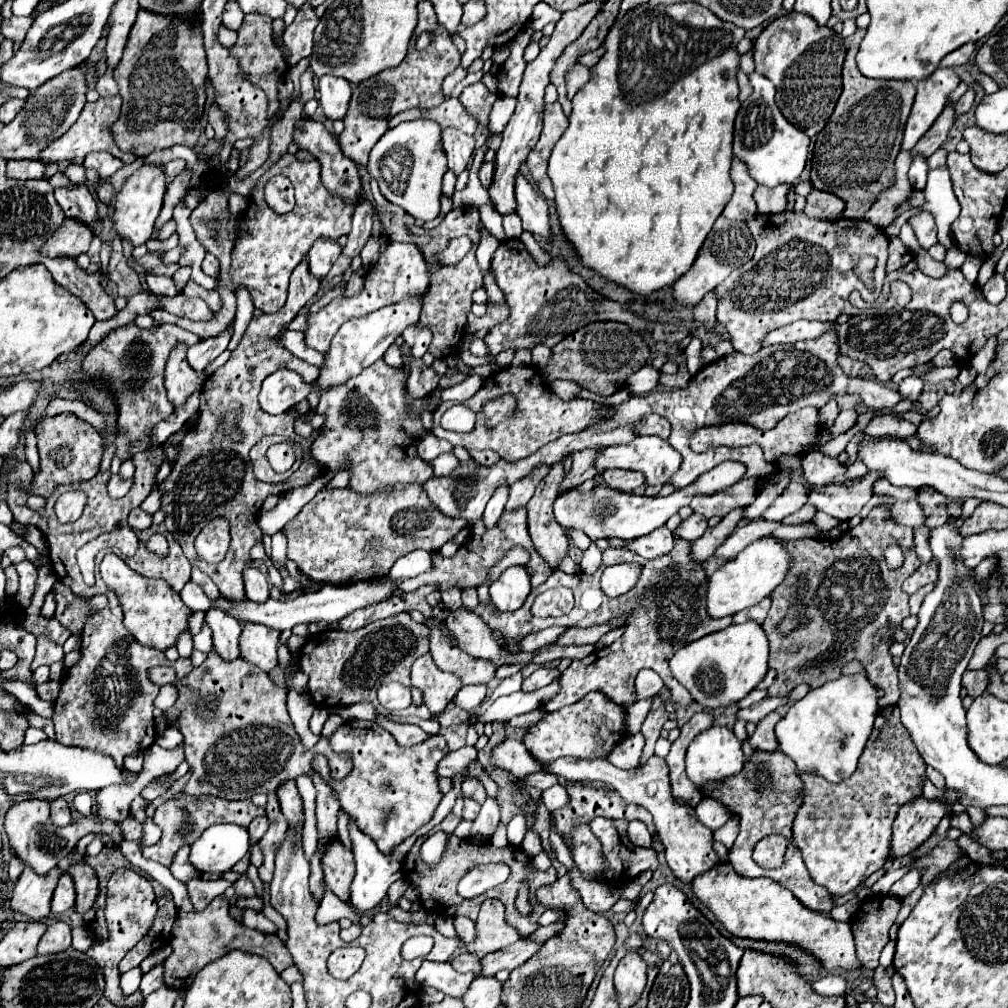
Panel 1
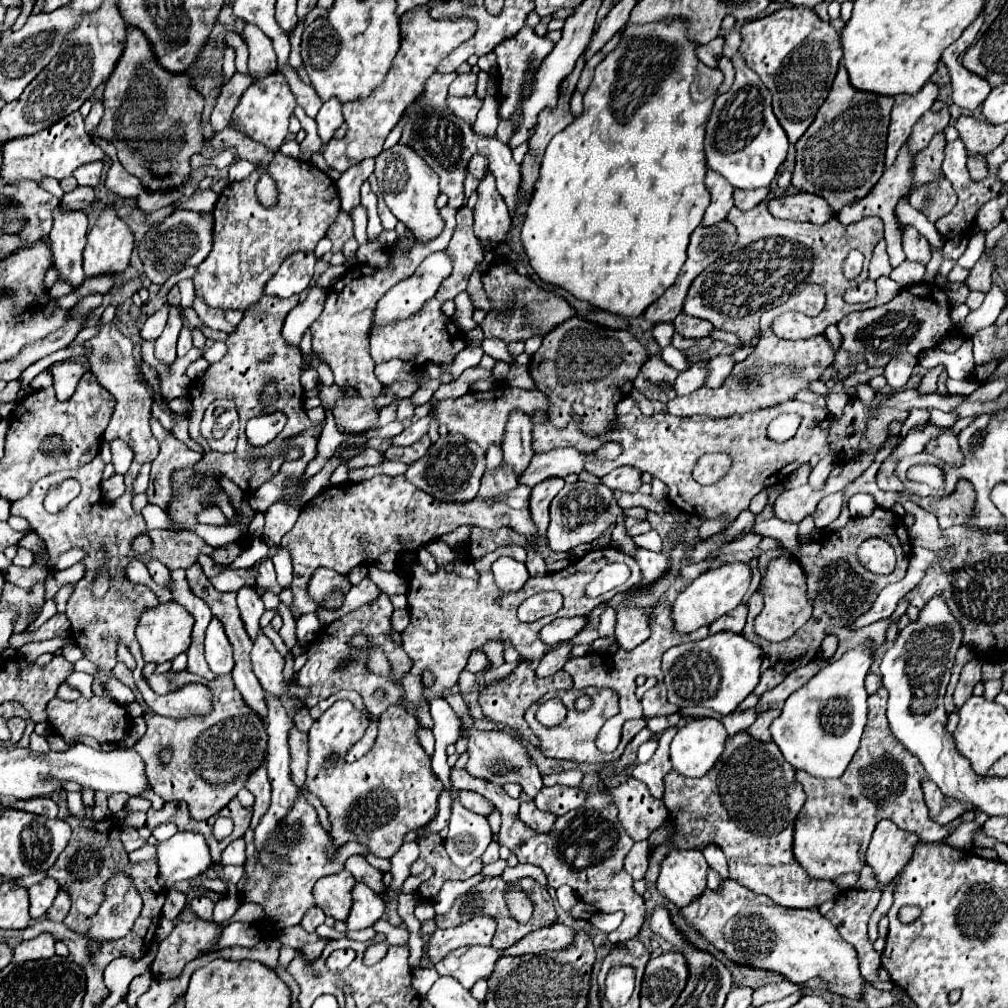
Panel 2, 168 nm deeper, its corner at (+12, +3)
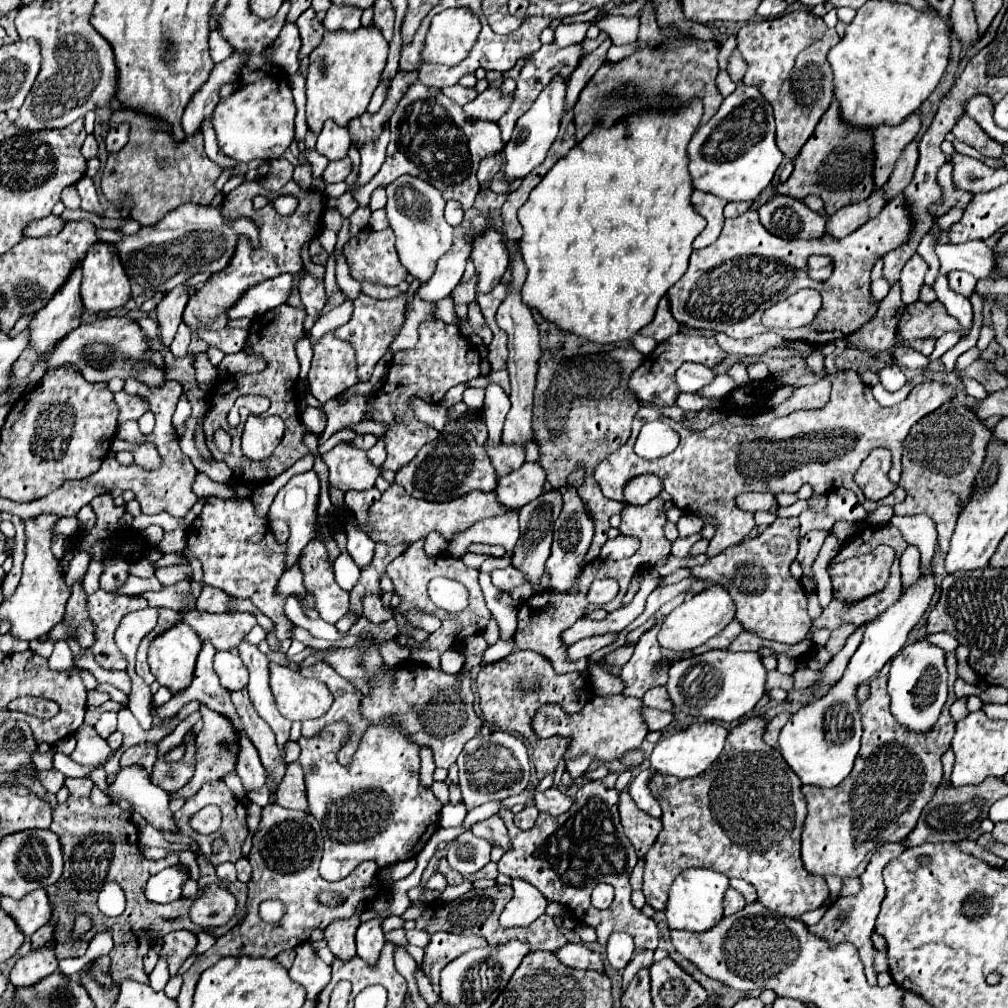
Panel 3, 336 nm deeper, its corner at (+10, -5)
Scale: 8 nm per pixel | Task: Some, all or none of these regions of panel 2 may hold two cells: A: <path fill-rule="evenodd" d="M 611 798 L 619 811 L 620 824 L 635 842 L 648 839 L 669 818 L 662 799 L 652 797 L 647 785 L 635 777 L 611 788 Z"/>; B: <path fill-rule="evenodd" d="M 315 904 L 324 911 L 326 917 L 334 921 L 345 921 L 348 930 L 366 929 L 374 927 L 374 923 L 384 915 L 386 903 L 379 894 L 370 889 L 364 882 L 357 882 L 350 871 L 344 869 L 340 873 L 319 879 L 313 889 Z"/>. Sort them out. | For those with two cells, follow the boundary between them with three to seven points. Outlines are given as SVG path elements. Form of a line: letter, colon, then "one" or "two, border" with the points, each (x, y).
A: one
B: two, border (357, 882), (351, 890), (352, 903), (346, 921)

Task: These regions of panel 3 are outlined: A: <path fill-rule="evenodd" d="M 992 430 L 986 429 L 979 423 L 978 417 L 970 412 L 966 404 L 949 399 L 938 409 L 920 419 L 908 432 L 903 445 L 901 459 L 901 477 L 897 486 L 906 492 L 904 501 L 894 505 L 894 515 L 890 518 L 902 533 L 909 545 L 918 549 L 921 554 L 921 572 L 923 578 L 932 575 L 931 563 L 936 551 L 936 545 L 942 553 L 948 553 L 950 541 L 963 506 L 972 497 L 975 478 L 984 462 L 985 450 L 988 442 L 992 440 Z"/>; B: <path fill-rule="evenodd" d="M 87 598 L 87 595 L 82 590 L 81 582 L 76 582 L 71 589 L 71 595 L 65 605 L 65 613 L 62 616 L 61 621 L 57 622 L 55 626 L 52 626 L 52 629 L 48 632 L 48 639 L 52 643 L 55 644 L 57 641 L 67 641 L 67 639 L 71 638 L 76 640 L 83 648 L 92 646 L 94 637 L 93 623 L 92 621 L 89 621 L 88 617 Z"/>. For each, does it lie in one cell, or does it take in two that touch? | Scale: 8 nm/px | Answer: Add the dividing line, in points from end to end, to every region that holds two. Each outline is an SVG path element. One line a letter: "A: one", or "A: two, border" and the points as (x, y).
A: two, border (894, 514), (913, 515), (924, 513), (933, 522), (937, 544)
B: one

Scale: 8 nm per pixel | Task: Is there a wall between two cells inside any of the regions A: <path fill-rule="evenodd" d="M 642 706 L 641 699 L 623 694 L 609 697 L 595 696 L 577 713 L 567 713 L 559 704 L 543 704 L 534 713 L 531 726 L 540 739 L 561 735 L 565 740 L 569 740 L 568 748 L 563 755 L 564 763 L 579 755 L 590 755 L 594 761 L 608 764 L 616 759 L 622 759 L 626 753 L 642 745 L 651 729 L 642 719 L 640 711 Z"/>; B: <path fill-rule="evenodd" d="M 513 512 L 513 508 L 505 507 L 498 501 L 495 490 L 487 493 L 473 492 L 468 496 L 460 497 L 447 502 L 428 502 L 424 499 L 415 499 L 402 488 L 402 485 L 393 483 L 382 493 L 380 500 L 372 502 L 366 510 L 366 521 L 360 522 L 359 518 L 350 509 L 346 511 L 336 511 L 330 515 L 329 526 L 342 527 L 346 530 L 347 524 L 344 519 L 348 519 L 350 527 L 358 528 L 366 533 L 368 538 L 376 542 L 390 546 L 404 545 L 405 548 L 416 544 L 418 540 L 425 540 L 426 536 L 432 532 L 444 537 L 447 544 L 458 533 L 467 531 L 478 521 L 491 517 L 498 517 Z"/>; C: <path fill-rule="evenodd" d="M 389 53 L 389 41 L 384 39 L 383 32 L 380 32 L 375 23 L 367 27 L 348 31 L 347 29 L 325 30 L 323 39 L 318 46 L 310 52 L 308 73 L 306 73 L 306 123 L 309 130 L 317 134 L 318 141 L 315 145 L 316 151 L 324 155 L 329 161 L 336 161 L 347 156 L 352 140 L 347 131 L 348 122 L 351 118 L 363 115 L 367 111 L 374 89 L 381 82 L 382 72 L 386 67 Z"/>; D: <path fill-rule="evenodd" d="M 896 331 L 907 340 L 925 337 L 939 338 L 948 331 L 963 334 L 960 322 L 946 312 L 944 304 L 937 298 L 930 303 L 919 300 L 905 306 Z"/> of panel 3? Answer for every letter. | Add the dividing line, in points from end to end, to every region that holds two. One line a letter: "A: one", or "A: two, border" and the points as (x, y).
A: one
B: one
C: two, border (346, 128), (329, 118), (322, 125), (318, 134)
D: one

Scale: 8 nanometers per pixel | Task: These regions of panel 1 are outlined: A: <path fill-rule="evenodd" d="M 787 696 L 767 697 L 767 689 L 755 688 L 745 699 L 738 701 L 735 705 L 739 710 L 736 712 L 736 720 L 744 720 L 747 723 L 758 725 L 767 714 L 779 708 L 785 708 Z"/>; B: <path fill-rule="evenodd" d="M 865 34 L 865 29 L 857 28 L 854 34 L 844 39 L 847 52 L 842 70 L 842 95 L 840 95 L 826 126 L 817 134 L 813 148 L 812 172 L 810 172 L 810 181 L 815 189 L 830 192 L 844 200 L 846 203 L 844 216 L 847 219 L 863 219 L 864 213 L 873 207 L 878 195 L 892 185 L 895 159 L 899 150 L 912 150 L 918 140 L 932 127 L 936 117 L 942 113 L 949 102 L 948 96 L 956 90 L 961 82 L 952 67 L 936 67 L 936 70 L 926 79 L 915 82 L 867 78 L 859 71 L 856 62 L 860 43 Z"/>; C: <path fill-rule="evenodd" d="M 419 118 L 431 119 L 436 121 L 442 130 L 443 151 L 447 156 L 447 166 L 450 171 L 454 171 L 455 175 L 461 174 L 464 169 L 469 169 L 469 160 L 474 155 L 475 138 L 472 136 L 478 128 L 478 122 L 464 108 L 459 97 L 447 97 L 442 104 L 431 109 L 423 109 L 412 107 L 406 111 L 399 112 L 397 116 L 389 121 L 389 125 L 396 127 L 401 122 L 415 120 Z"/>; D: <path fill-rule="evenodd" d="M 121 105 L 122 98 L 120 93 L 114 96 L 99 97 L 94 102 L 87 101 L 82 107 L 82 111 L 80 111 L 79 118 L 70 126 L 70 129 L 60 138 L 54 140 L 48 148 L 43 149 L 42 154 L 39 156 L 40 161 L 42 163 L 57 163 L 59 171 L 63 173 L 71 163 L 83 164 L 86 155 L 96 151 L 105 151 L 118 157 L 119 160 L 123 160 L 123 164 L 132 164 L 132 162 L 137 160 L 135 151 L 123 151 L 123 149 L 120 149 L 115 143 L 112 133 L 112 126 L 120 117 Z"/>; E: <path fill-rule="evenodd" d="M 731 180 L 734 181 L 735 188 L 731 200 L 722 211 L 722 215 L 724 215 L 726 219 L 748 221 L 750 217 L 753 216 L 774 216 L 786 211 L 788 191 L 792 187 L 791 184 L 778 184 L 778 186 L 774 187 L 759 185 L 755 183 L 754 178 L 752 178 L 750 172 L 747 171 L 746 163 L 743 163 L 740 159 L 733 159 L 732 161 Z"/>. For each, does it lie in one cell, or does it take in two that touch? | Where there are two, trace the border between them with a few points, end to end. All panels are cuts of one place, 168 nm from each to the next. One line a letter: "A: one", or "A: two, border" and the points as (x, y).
A: two, border (766, 697), (764, 696), (752, 705), (739, 709)
B: two, border (914, 82), (915, 96), (905, 122), (901, 148)
C: two, border (443, 128), (451, 127), (471, 135)
D: one
E: two, border (758, 184), (752, 194), (757, 214)

